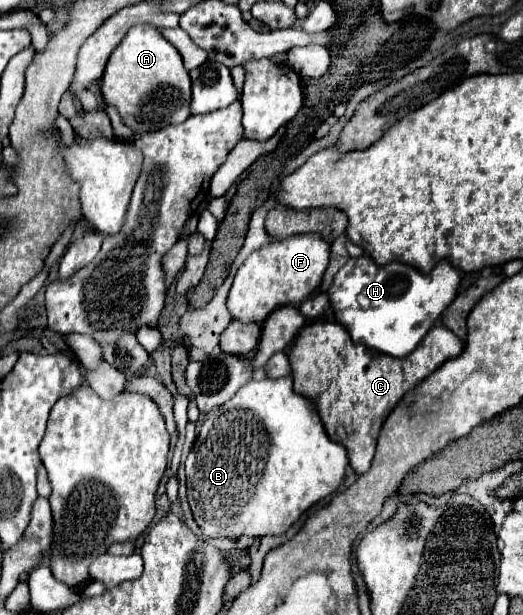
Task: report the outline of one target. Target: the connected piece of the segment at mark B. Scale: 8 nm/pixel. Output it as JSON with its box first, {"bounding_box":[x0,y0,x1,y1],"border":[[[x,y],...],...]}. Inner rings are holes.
{"bounding_box":[185,376,347,540],"border":[[[291,376],[279,380],[249,380],[229,402],[207,414],[193,442],[185,462],[189,506],[205,538],[237,540],[241,536],[279,536],[285,534],[307,508],[341,486],[347,466],[347,450],[327,438],[315,406],[293,390]]]}

